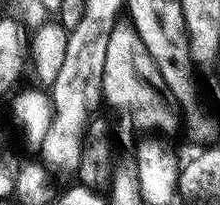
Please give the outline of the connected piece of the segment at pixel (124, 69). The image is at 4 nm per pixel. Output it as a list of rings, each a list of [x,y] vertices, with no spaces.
[[[116,22],[110,33],[110,42],[106,44],[106,65],[102,72],[102,99],[106,107],[108,103],[109,109],[116,111],[121,125],[132,131],[160,133],[160,123],[166,123],[164,119],[174,119],[170,115],[173,92],[168,90],[158,65],[154,65],[154,57],[150,57],[146,45],[142,45],[142,37],[138,37],[131,22]]]

